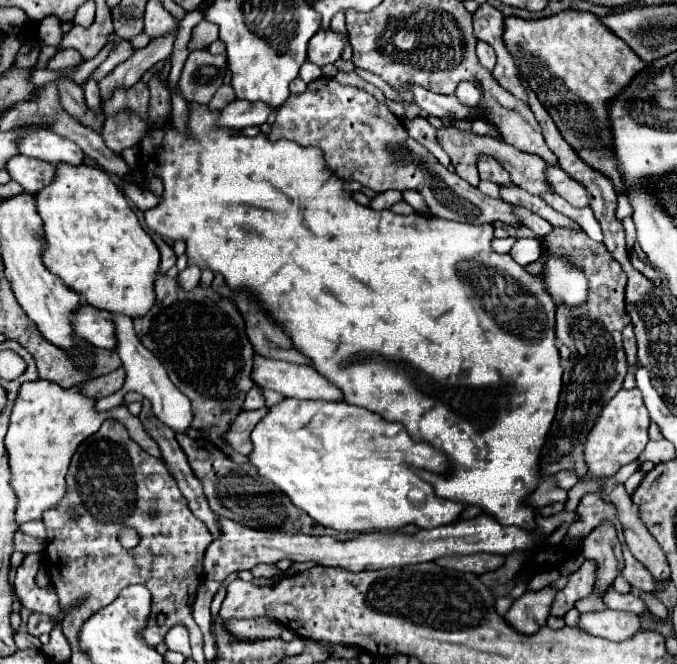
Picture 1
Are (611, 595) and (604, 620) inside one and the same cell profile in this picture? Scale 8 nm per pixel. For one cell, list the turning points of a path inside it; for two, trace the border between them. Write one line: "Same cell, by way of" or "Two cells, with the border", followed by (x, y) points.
Two cells, with the border (608, 608), (614, 609), (615, 611), (631, 612), (635, 615), (640, 616)

